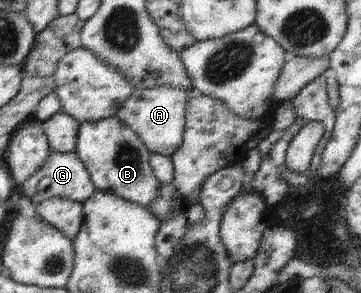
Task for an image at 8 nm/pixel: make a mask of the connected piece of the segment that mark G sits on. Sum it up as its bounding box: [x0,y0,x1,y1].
[22,148,96,205]

